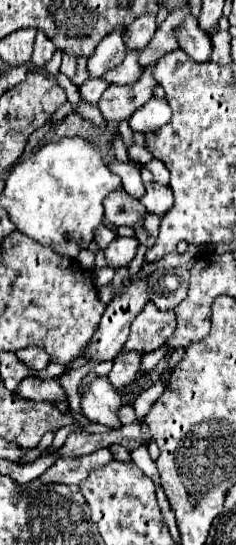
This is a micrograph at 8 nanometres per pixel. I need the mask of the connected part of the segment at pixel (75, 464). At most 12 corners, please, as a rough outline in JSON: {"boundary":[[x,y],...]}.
{"boundary":[[110,449],[60,459],[34,485],[78,485],[112,457]]}

